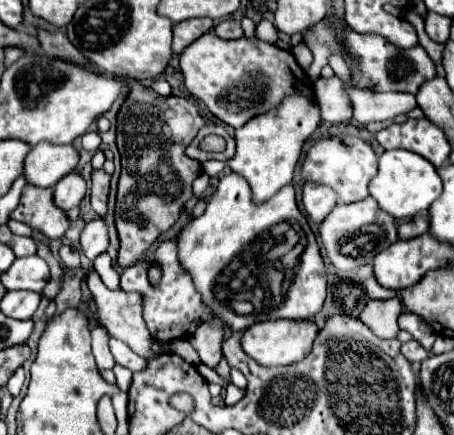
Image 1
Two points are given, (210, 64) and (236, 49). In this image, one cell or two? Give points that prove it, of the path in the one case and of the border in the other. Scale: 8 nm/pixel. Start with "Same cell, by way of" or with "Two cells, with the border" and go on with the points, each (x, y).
Same cell, by way of (221, 52)

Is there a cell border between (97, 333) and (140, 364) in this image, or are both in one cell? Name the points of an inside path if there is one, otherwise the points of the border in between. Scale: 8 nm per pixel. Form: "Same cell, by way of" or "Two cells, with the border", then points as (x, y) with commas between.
Two cells, with the border (109, 336), (108, 346), (110, 347), (110, 352), (112, 352), (112, 356), (114, 356), (114, 360), (117, 363)

